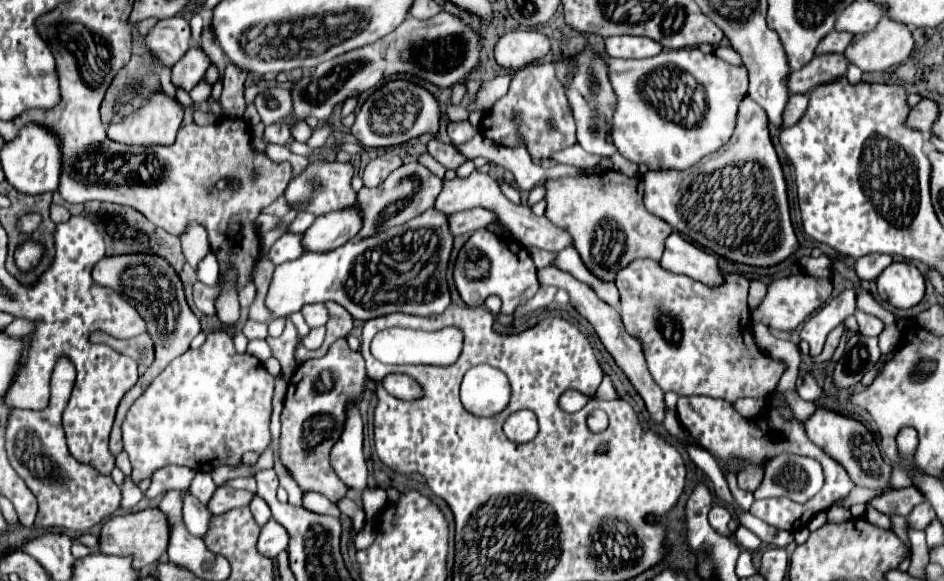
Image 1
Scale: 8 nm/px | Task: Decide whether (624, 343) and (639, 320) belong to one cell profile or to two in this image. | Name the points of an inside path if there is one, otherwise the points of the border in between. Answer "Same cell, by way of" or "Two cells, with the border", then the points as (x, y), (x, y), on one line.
Two cells, with the border (618, 309), (624, 329), (631, 336), (640, 340), (649, 372), (656, 385), (659, 385), (659, 388), (664, 393)

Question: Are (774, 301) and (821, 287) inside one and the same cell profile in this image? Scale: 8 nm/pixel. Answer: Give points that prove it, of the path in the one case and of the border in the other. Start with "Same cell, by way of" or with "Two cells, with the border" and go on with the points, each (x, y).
Same cell, by way of (774, 298)

